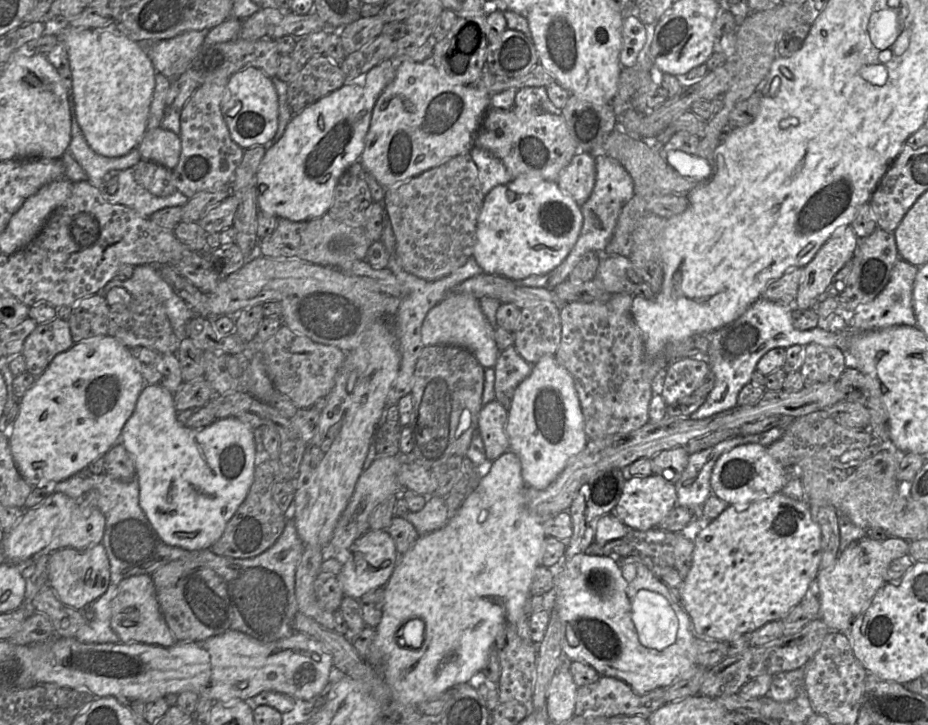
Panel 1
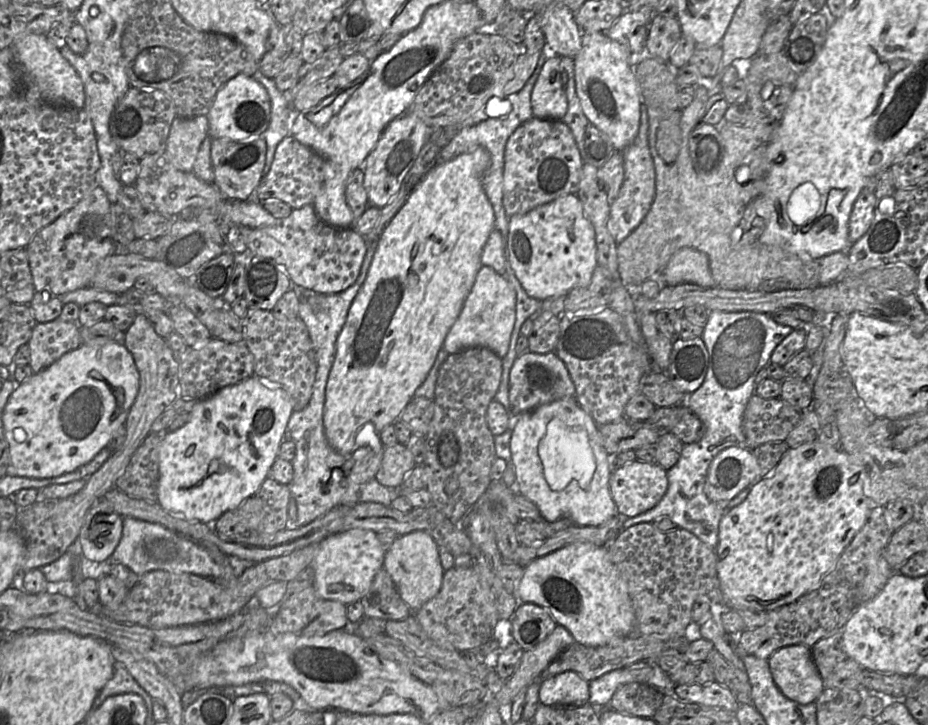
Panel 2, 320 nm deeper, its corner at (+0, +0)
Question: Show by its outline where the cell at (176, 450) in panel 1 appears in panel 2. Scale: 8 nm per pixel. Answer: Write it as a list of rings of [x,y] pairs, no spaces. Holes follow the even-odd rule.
[[[257,377],[246,378],[236,384],[221,388],[204,399],[198,399],[190,412],[190,418],[179,429],[166,432],[158,451],[158,499],[157,503],[169,513],[181,514],[188,521],[198,521],[203,524],[215,522],[227,511],[237,509],[245,500],[255,495],[263,481],[270,476],[270,470],[278,457],[281,442],[286,438],[287,423],[293,413],[292,401],[289,394],[281,387],[268,387]]]

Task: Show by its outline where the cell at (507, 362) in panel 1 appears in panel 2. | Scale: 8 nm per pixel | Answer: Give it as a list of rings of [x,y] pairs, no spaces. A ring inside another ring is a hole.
[[[528,351],[516,357],[509,380],[509,403],[513,420],[542,405],[564,398],[575,398],[575,385],[566,365],[555,352],[539,354]]]

